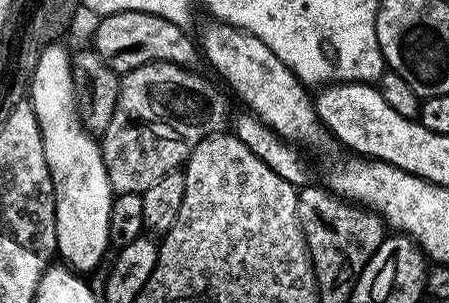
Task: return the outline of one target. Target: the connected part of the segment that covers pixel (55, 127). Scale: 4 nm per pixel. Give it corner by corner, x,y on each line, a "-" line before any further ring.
54,46
43,50
33,71
31,103
37,115
39,130
43,138
43,150
47,158
49,173
53,179
53,195
57,198
57,256
65,259
62,261
74,272
89,274
92,268
100,266
105,251
110,251
111,248
109,227
111,226
111,208
115,193
107,178
107,166
103,162
98,137
90,132
83,123
83,116
79,111
79,88
75,83
73,56
67,49
61,47

